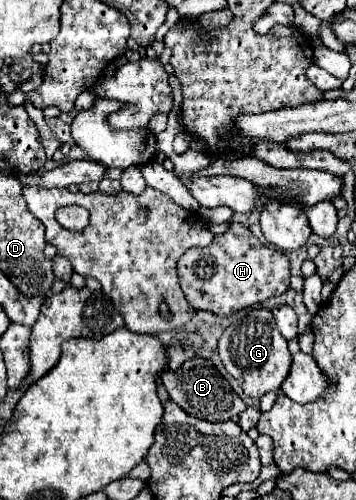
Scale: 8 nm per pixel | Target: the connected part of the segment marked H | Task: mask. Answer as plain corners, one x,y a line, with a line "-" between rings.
230,223
226,233
214,237
212,245
188,249
180,257
178,277
190,307
214,315
232,315
234,311
286,293
290,289
290,263
282,251
262,245
248,227

